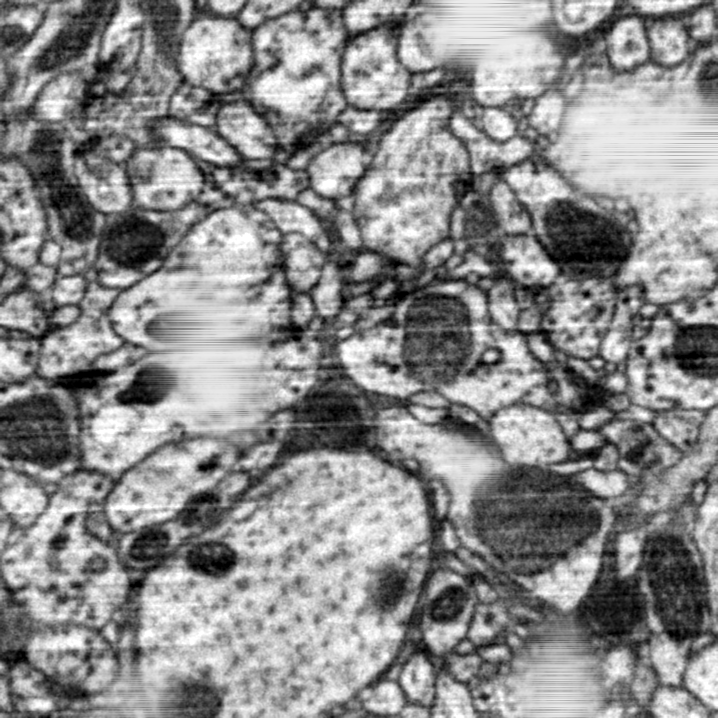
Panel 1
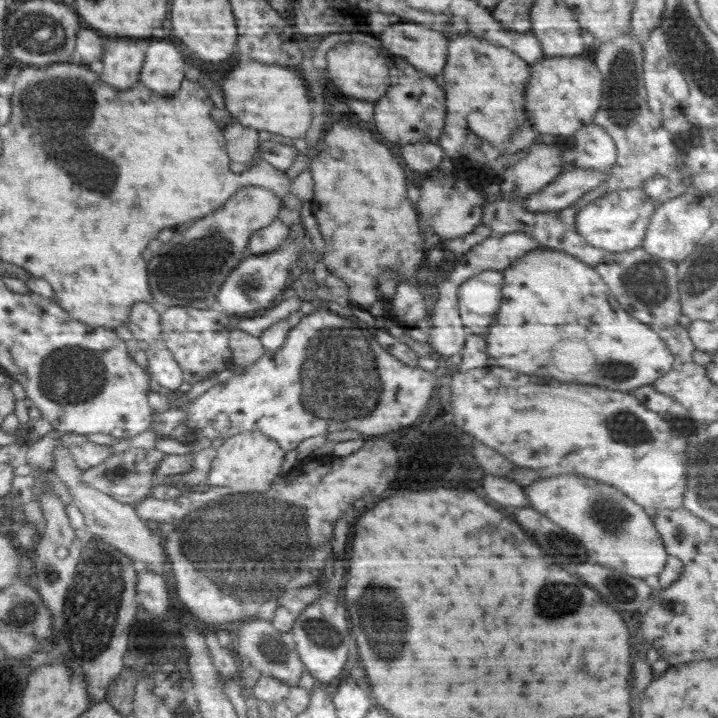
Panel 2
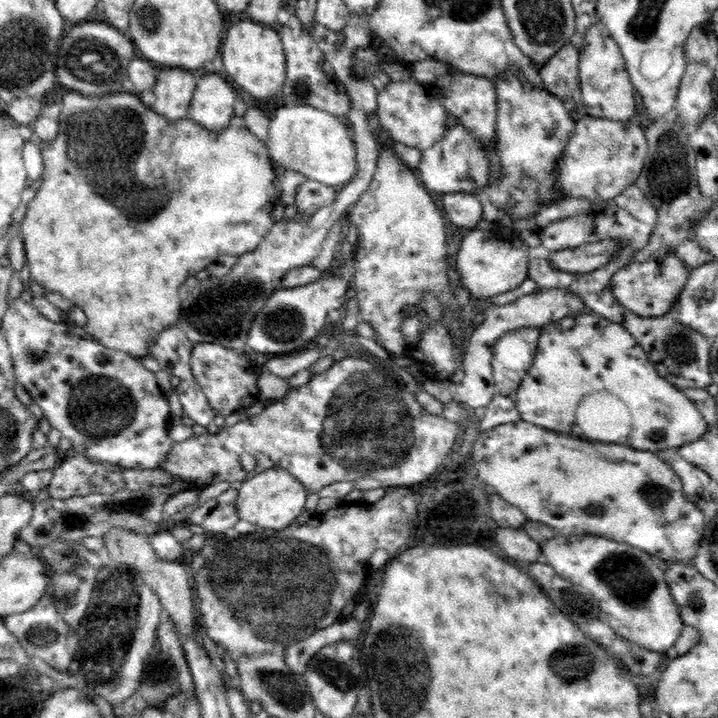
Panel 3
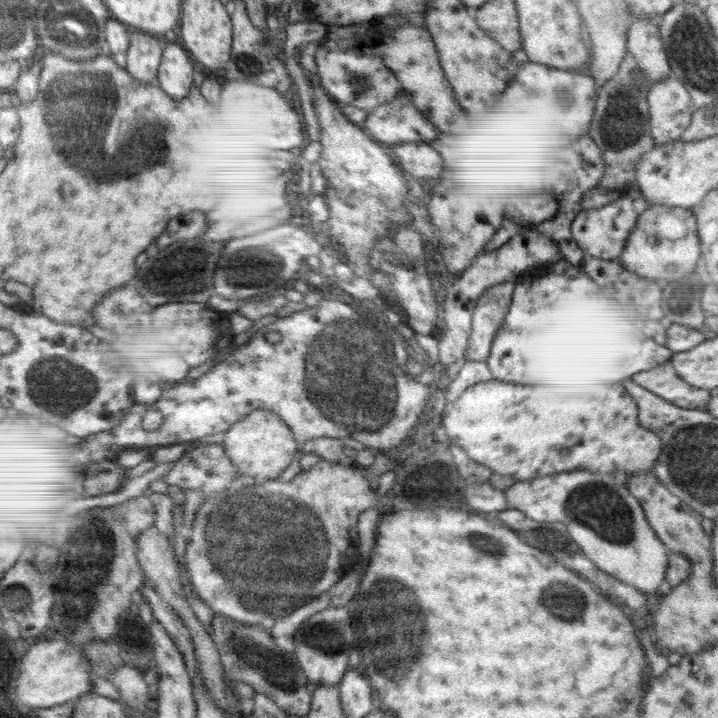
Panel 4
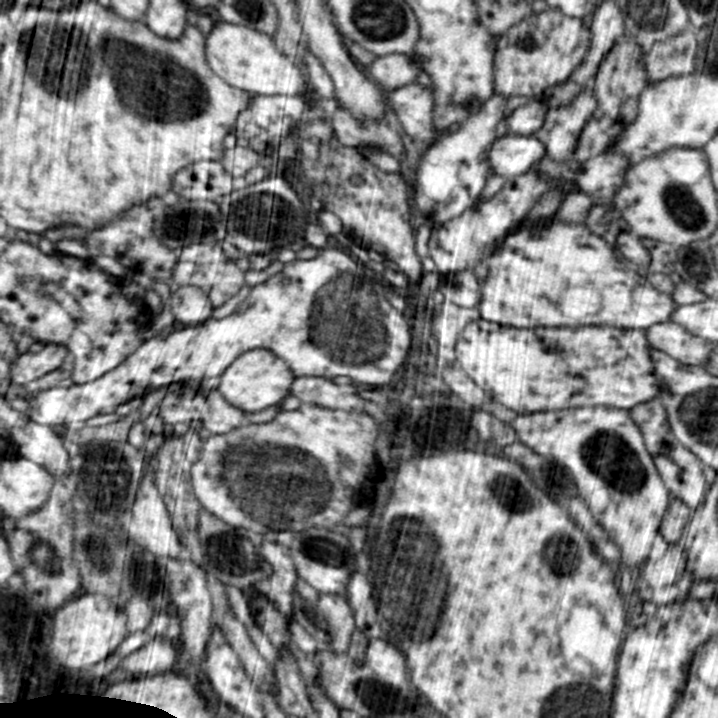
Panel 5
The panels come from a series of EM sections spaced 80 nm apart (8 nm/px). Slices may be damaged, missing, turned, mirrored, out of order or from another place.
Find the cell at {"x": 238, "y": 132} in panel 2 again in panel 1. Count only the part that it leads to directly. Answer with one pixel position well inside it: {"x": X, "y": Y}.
{"x": 544, "y": 119}

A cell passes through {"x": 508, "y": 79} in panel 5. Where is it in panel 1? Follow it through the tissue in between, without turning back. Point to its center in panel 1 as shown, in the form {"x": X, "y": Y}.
{"x": 208, "y": 58}

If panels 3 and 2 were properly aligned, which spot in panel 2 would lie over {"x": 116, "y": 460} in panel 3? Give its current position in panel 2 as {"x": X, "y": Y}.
{"x": 89, "y": 430}

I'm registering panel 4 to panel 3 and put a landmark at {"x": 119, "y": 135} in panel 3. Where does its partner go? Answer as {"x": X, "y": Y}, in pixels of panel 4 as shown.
{"x": 95, "y": 100}

